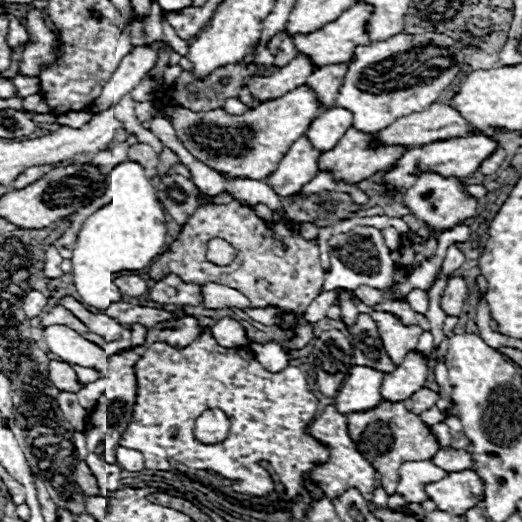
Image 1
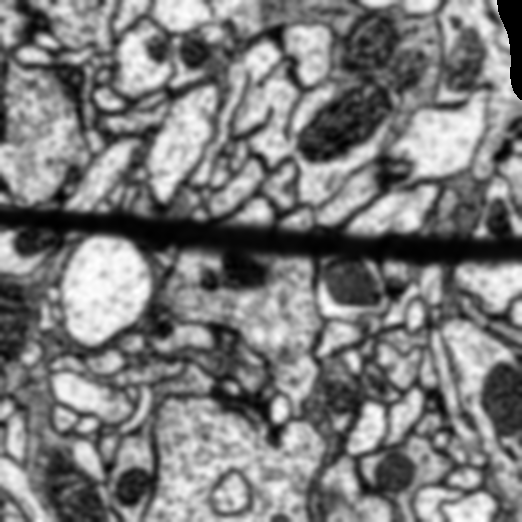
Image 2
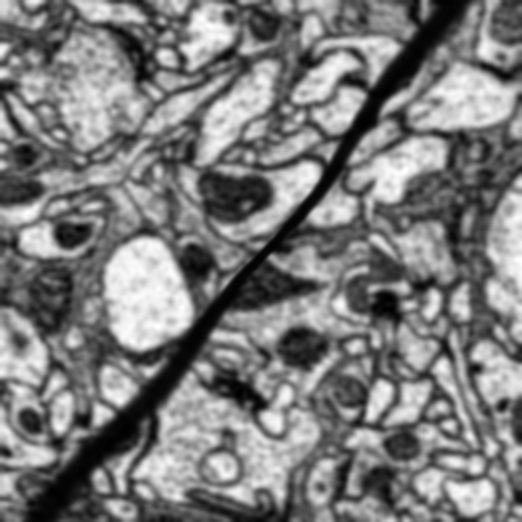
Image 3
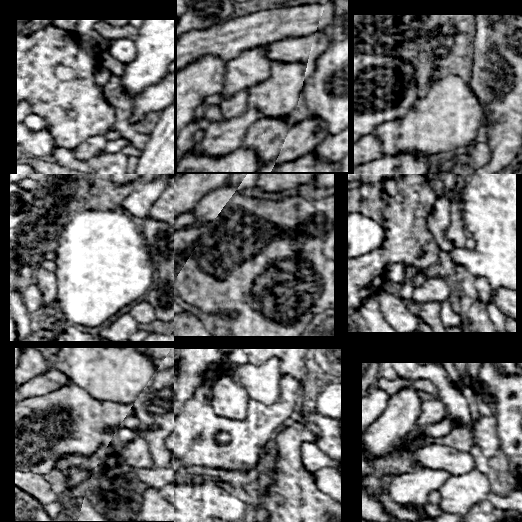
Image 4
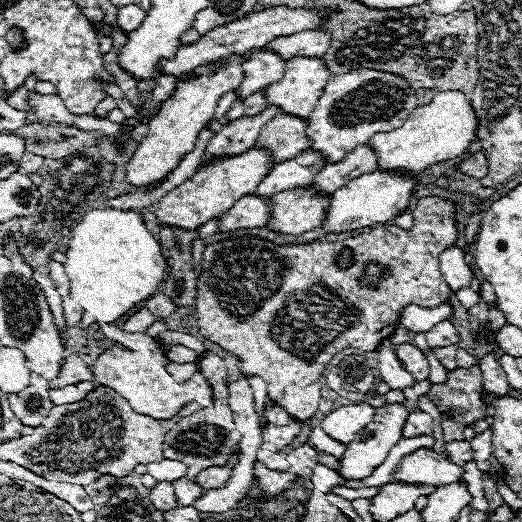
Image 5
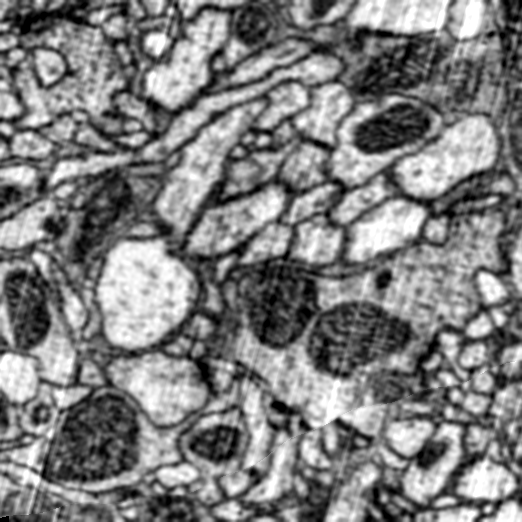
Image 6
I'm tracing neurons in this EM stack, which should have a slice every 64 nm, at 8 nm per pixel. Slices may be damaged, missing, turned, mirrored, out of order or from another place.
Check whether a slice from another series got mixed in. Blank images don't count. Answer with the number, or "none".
none

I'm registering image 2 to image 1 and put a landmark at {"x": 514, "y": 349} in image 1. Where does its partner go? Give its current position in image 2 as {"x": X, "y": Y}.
{"x": 503, "y": 323}

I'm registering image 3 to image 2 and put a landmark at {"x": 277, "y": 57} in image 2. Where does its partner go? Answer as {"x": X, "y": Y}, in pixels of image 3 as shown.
{"x": 363, "y": 64}

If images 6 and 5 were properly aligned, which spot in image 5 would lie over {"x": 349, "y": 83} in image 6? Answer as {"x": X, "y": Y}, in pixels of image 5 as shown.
{"x": 320, "y": 61}

